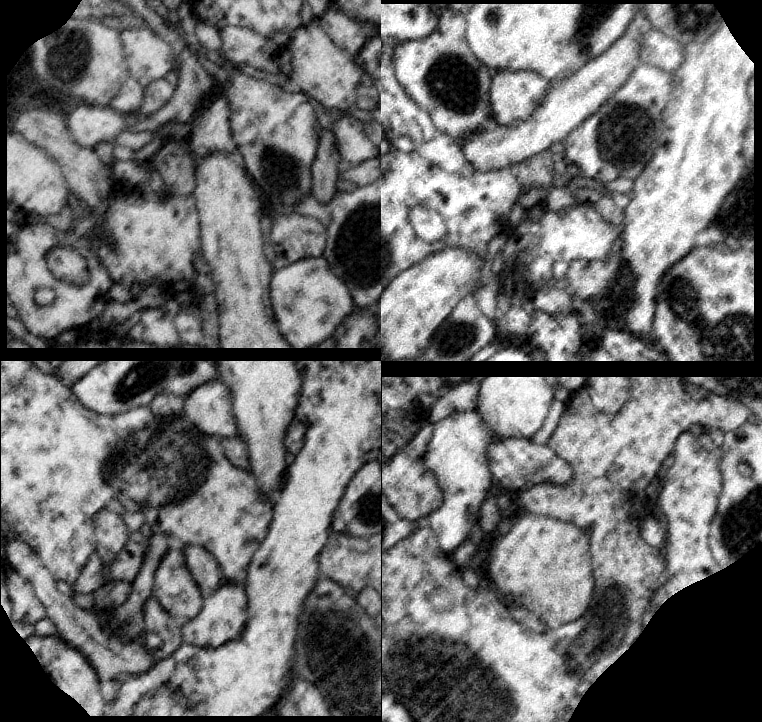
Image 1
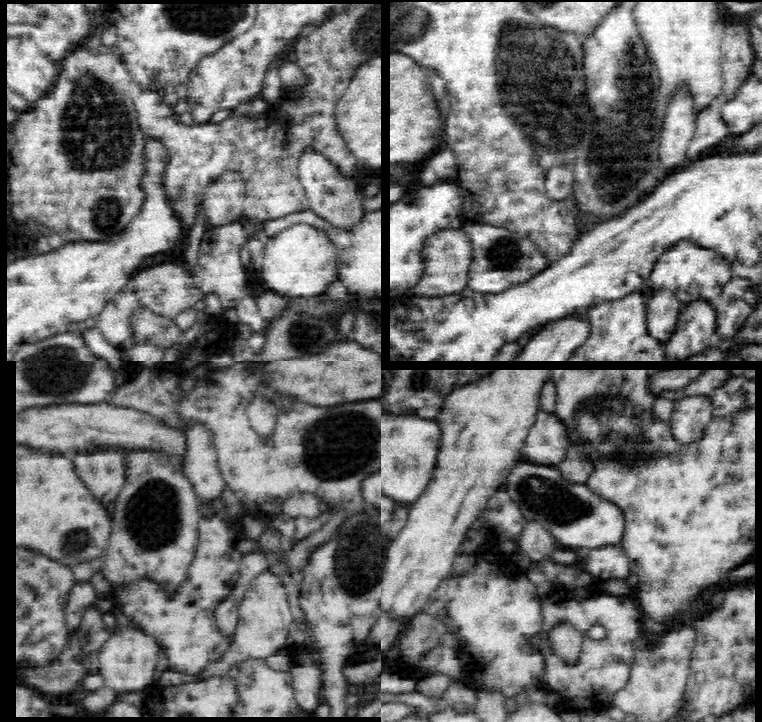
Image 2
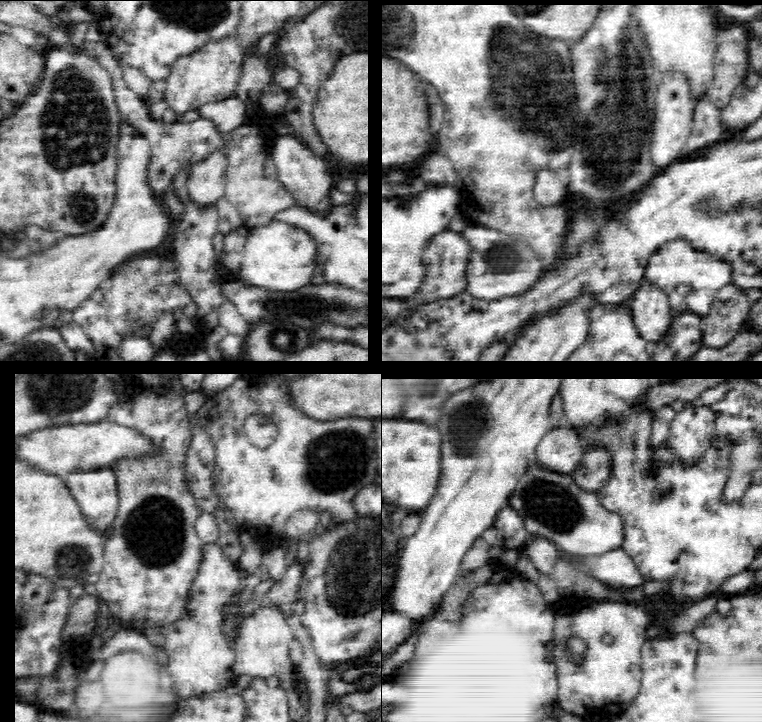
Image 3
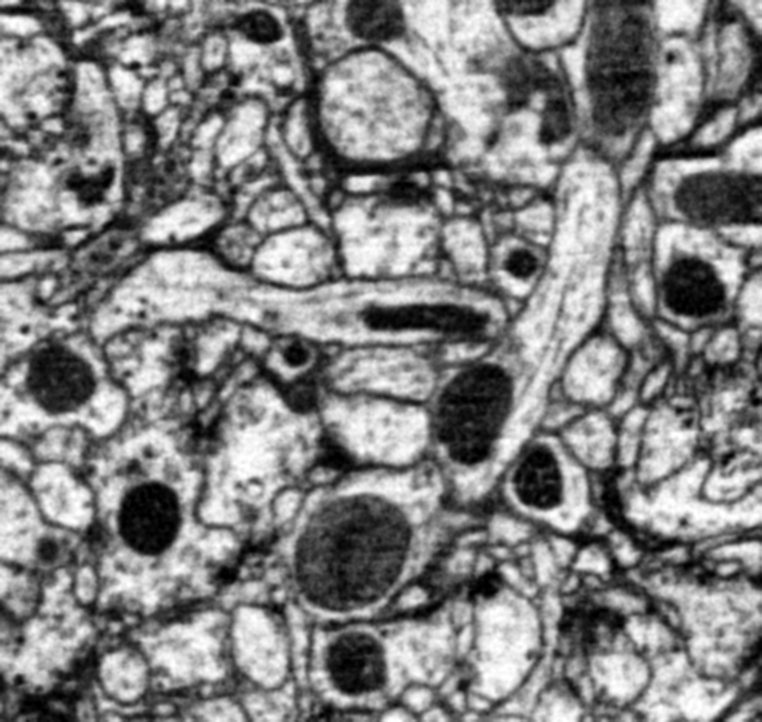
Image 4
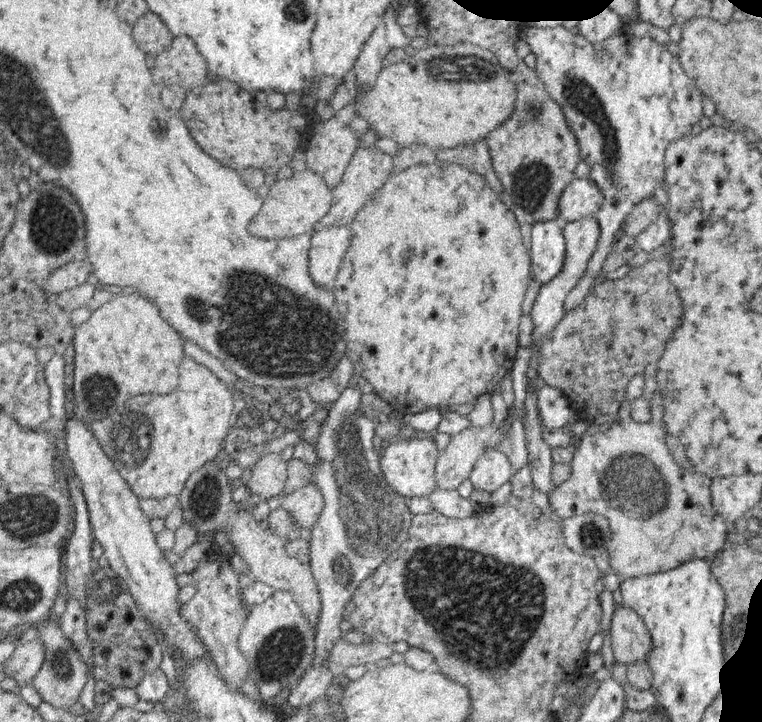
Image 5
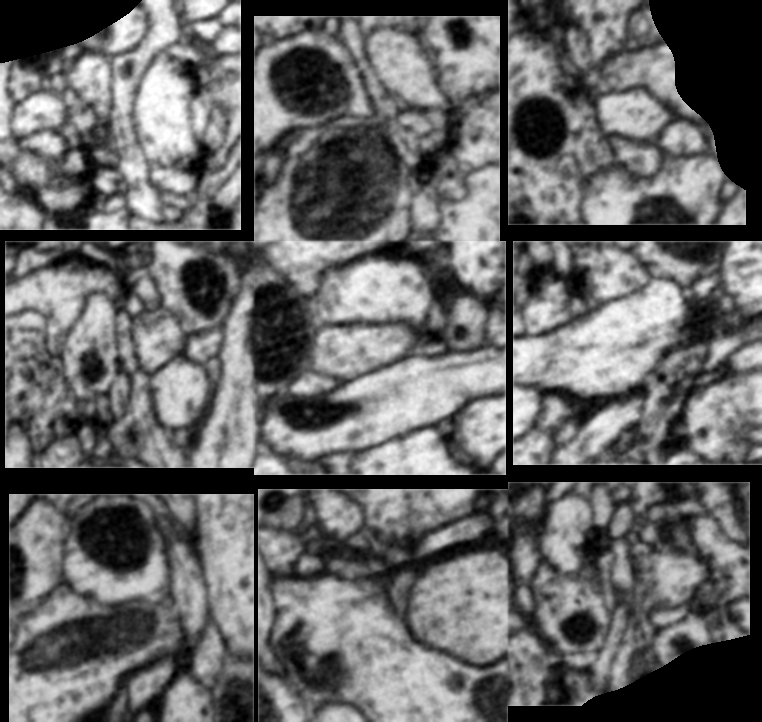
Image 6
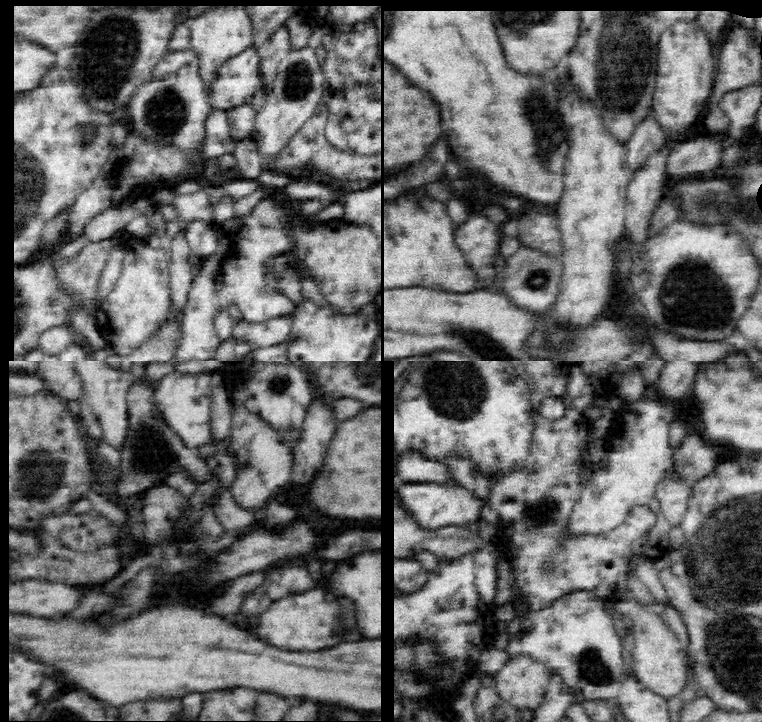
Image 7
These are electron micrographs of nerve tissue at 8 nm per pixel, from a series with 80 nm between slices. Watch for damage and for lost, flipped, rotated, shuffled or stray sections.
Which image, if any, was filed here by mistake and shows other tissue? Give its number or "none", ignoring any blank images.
5

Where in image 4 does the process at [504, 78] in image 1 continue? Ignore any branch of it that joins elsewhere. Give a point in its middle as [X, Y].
[65, 499]

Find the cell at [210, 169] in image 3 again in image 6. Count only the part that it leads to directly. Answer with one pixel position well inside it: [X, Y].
[569, 542]

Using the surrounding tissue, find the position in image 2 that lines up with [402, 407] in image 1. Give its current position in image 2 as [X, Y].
[394, 325]

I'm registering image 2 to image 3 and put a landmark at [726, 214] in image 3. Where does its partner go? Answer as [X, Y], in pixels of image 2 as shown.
[734, 211]

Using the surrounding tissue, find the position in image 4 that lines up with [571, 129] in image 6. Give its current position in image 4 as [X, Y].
[120, 505]

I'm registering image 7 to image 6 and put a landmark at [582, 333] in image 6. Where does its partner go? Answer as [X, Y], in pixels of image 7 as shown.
[198, 672]

